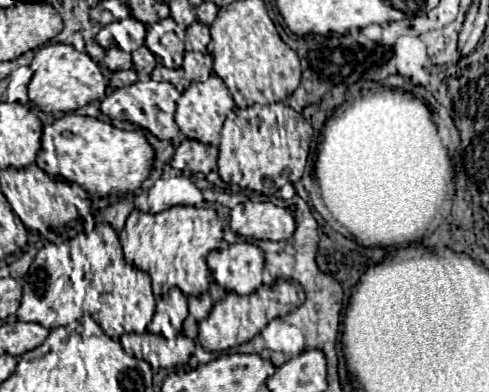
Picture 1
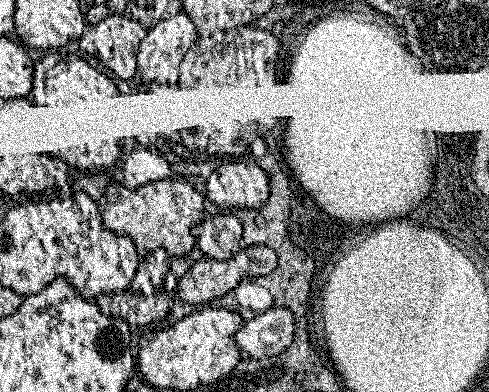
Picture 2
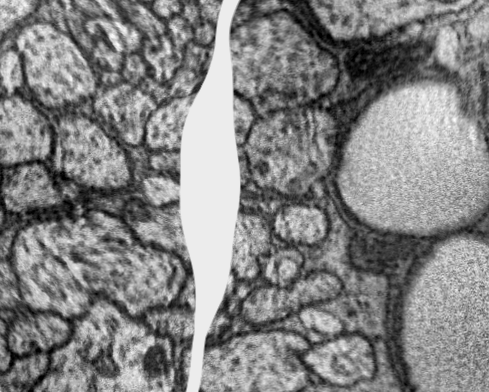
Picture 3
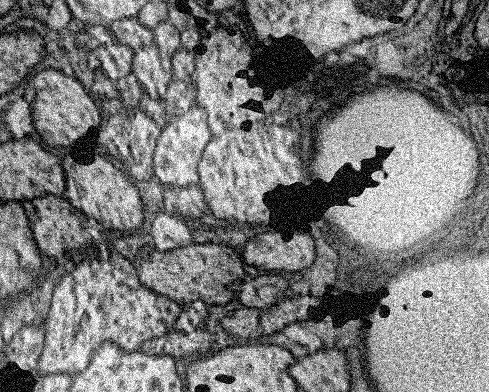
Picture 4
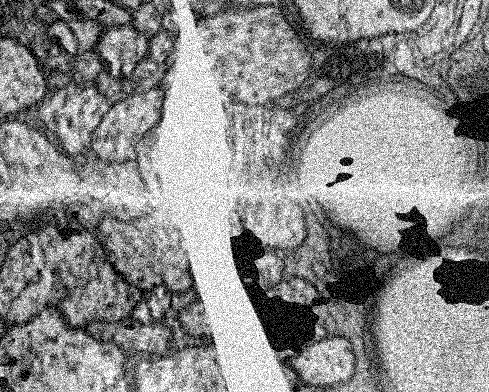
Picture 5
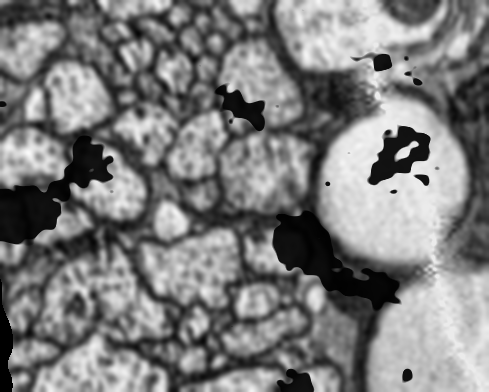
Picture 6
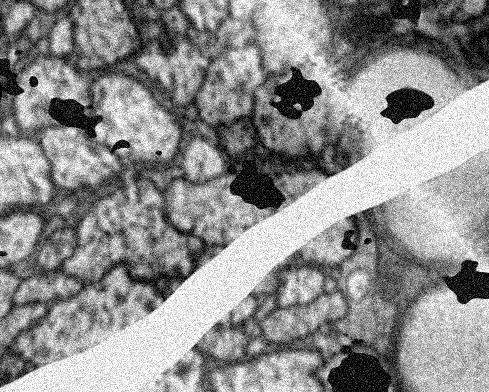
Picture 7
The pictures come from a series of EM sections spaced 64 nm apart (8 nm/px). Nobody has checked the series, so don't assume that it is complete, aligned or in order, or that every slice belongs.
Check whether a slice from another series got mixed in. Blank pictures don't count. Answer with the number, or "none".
none

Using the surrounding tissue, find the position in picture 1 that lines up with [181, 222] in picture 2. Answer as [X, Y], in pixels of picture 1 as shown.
[195, 252]

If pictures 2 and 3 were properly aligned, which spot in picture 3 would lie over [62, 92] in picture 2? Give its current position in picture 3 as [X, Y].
[79, 157]

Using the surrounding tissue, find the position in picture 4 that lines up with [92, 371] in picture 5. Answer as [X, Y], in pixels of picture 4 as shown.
[152, 385]

